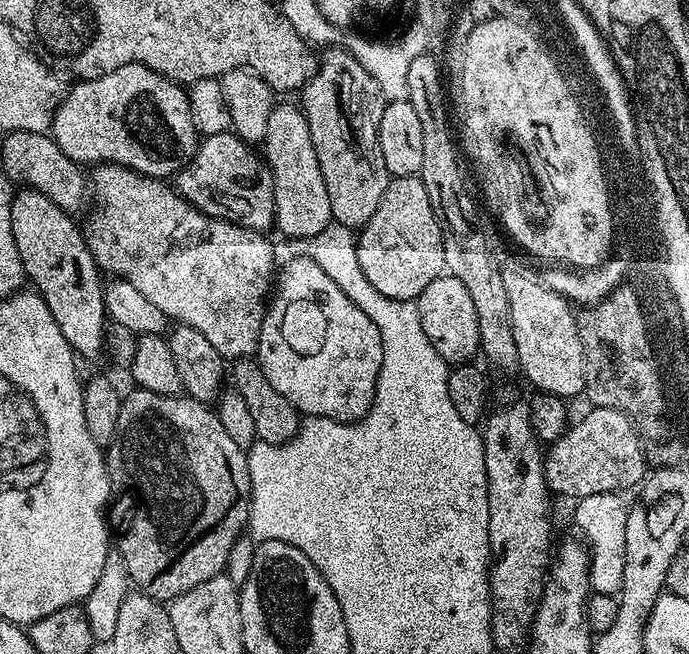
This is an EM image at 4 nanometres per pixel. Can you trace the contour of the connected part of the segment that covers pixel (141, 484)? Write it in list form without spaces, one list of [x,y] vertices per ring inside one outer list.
[[[133,387],[131,391],[129,396],[127,393],[121,399],[118,430],[106,448],[108,481],[112,483],[112,490],[148,488],[148,496],[158,500],[158,510],[174,510],[172,504],[176,504],[178,510],[196,510],[200,504],[204,506],[204,498],[224,498],[224,502],[238,498],[236,504],[244,506],[244,498],[240,496],[252,494],[248,454],[226,434],[217,413],[207,403],[196,401],[185,394],[154,394],[138,387]]]

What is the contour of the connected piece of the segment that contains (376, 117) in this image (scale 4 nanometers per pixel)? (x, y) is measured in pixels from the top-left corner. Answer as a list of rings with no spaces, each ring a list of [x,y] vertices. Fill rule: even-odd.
[[[347,47],[331,48],[327,49],[329,52],[325,56],[319,57],[316,73],[304,83],[298,104],[310,126],[310,142],[314,142],[322,182],[326,182],[326,194],[330,194],[333,221],[359,230],[370,222],[370,218],[374,218],[374,210],[378,210],[390,179],[386,162],[382,159],[382,146],[378,146],[378,126],[386,101],[378,82],[370,78],[370,70],[366,70],[366,66],[362,66]]]

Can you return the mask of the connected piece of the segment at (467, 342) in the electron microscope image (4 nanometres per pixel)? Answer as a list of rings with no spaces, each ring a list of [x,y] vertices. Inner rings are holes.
[[[447,274],[434,278],[434,282],[422,290],[416,305],[422,318],[422,330],[426,330],[426,338],[430,338],[430,346],[438,350],[449,366],[467,364],[473,359],[472,355],[480,352],[478,314],[470,293],[466,291],[466,286],[462,286],[462,282],[458,282],[458,278]]]

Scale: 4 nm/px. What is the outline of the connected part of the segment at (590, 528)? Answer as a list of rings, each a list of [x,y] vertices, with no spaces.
[[[625,491],[607,492],[581,497],[577,501],[574,520],[582,532],[591,556],[591,578],[589,585],[598,593],[617,595],[621,588],[625,570],[626,523],[632,505],[631,497]]]

